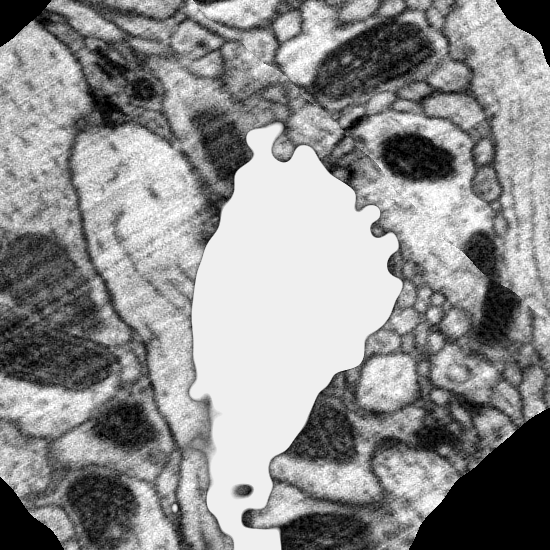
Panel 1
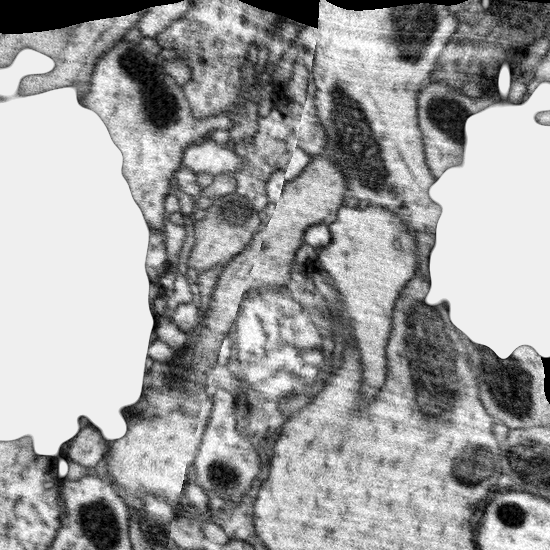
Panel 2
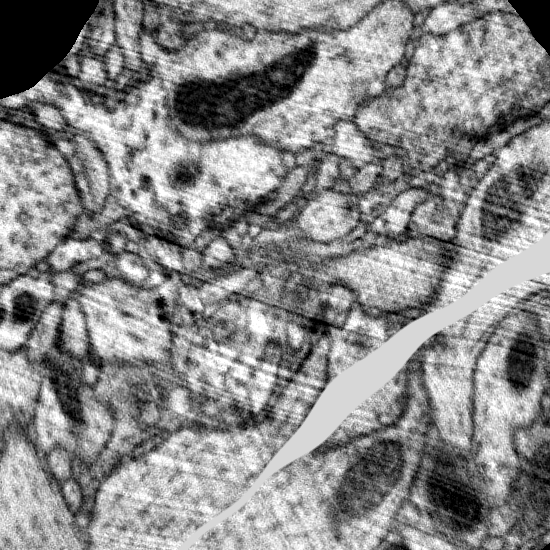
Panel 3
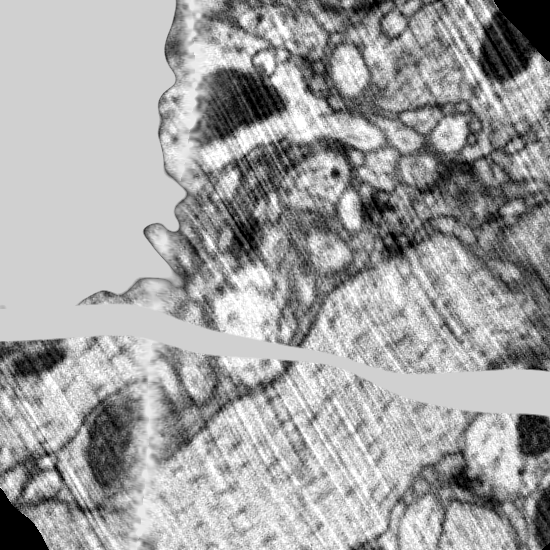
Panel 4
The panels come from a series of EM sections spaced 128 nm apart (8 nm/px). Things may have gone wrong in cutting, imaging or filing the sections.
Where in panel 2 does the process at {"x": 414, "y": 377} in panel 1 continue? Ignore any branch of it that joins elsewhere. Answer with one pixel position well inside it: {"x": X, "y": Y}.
{"x": 211, "y": 158}

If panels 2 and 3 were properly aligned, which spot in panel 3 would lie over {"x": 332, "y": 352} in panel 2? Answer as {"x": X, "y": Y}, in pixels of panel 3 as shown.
{"x": 268, "y": 408}

